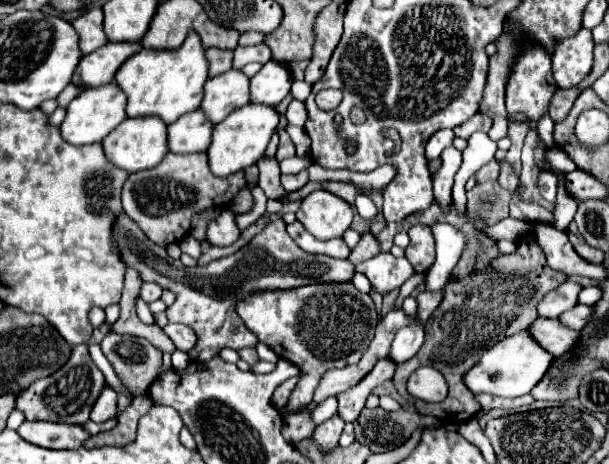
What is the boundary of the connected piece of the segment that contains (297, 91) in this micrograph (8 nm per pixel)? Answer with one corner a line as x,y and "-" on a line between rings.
294,80
290,94
292,94
296,100
304,102
304,100
310,96
310,84
306,84
304,80

